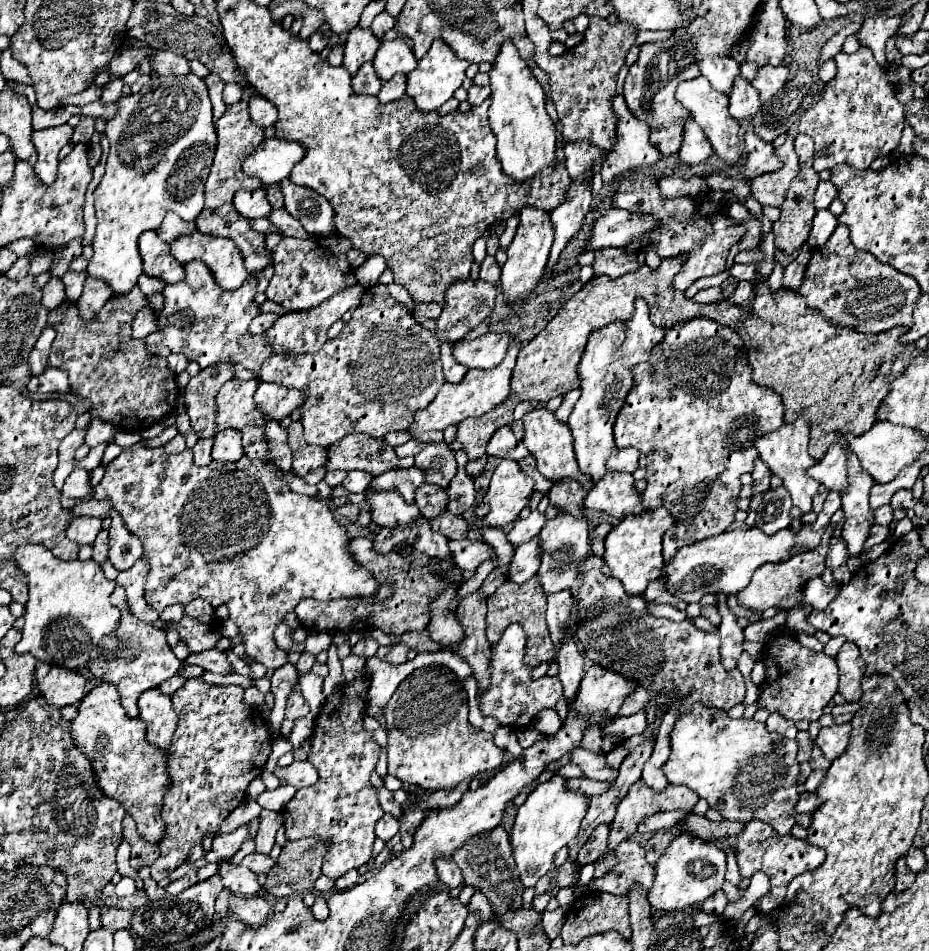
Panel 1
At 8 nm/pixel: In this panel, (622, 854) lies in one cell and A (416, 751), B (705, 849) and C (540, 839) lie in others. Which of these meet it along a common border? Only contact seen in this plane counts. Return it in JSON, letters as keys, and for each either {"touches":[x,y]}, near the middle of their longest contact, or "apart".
{"A":"apart","B":{"touches":[653,879]},"C":"apart"}

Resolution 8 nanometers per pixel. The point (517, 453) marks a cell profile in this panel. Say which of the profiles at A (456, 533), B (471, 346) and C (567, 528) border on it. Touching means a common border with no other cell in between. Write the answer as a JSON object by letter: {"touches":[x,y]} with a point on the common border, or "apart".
{"A":"apart","B":"apart","C":"apart"}

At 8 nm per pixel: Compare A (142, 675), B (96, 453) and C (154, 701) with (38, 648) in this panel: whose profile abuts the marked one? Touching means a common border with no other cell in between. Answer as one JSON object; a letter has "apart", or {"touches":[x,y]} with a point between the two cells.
{"A":{"touches":[116,627]},"B":"apart","C":"apart"}

